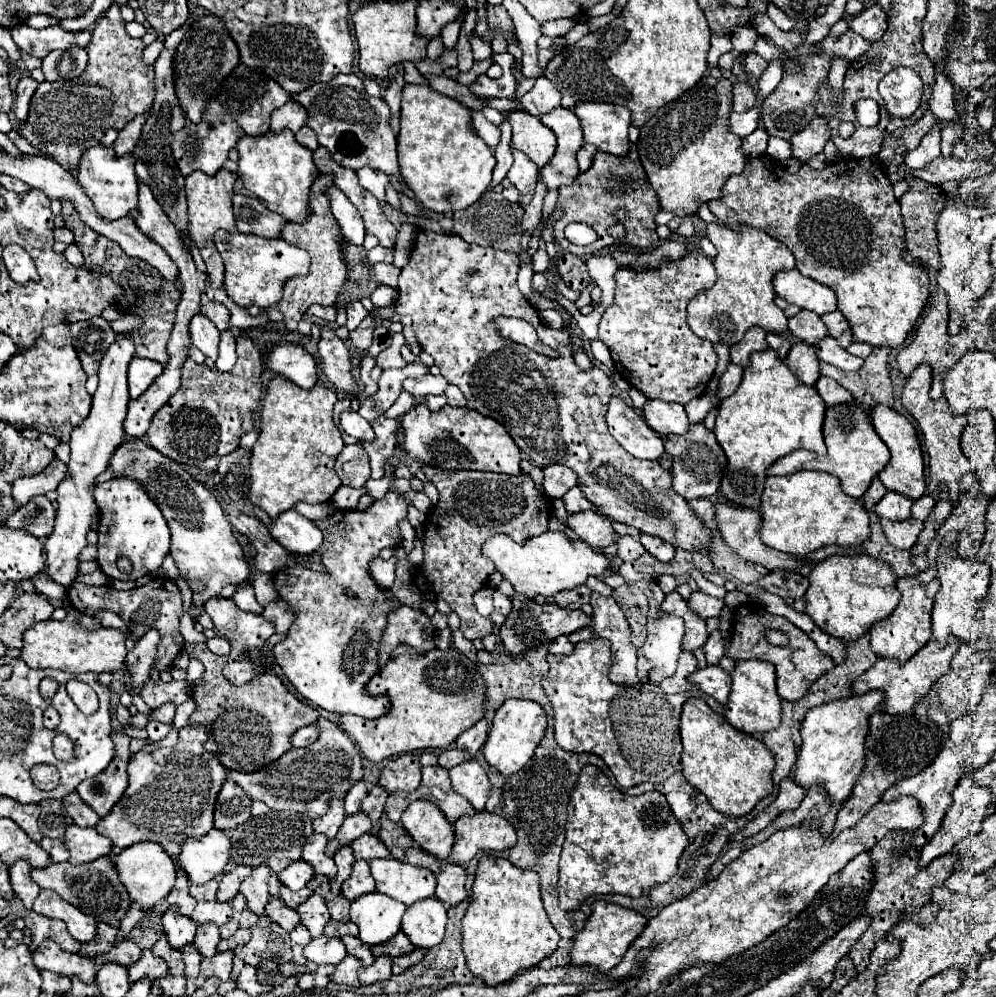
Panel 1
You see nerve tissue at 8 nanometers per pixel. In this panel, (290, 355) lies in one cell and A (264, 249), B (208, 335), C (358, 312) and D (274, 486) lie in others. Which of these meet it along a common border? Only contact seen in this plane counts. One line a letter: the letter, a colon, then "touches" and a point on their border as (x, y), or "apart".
A: apart
B: apart
C: apart
D: touches (296, 384)

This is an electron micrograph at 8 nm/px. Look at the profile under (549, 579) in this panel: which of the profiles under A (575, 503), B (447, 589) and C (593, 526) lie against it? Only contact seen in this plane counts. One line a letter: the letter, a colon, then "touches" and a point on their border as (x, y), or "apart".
A: apart
B: touches (511, 538)
C: touches (588, 544)

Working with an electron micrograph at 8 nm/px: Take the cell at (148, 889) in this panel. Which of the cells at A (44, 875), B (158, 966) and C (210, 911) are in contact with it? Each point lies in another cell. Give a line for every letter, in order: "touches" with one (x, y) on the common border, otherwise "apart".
A: touches (119, 878)
B: apart
C: apart

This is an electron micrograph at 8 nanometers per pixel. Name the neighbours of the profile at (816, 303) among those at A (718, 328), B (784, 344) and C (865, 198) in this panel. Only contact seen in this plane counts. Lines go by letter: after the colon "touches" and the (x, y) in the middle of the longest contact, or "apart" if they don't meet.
A: touches (773, 277)
B: apart
C: touches (820, 283)

